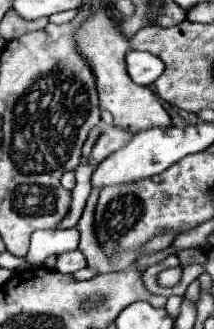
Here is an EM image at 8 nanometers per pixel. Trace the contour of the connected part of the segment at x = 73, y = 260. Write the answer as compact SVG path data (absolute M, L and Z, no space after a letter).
M71 250L71 252L63 252L57 256L57 264L55 264L55 270L57 272L65 272L65 274L73 274L81 268L87 266L87 260L85 256L81 254L81 250Z

